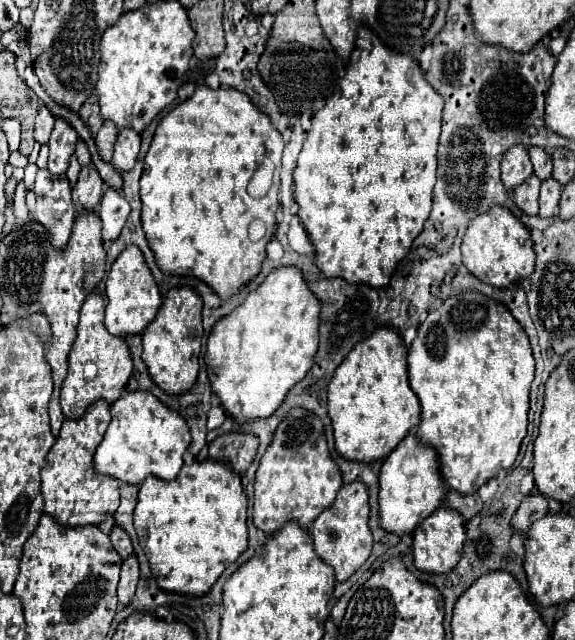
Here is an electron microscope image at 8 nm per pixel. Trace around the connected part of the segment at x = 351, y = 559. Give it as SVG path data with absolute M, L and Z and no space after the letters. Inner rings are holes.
M352 482L342 486L336 496L336 502L328 506L312 524L312 540L316 552L328 566L334 568L336 582L346 582L370 556L372 552L372 532L368 528L370 518L370 504L368 504L368 490L360 482Z

